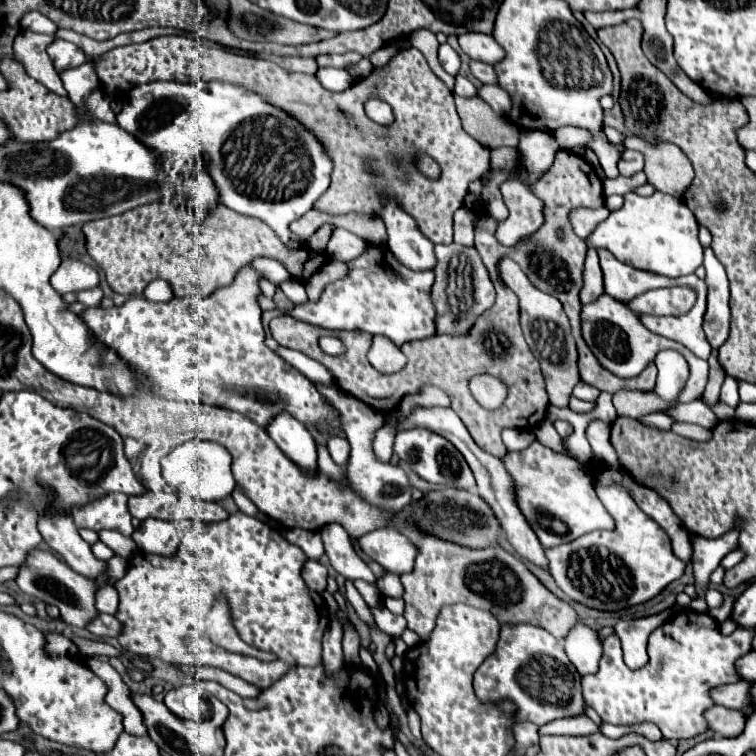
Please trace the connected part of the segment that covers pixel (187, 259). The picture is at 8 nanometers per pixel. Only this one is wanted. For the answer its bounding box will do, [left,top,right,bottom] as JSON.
[83,193,327,297]

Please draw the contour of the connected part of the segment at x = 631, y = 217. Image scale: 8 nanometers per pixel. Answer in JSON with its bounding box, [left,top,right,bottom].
[587,191,703,277]

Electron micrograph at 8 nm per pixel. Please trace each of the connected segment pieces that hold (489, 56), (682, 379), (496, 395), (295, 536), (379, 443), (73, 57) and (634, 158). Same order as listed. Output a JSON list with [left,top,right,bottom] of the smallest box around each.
[[459,33,505,65],[651,349,689,403],[469,373,509,409],[281,529,325,561],[373,423,395,461],[47,37,87,73],[617,151,643,177]]

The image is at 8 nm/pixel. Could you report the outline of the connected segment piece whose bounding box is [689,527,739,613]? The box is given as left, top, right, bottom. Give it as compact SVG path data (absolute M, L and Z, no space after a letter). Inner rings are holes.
M735 527L733 531L729 531L727 535L719 537L719 539L707 539L707 537L691 537L691 547L693 547L693 555L691 555L691 563L693 563L693 575L695 575L695 589L697 589L697 597L689 603L691 611L697 613L707 613L709 607L705 603L705 591L709 589L709 575L719 567L719 561L737 547L737 531L739 527Z

